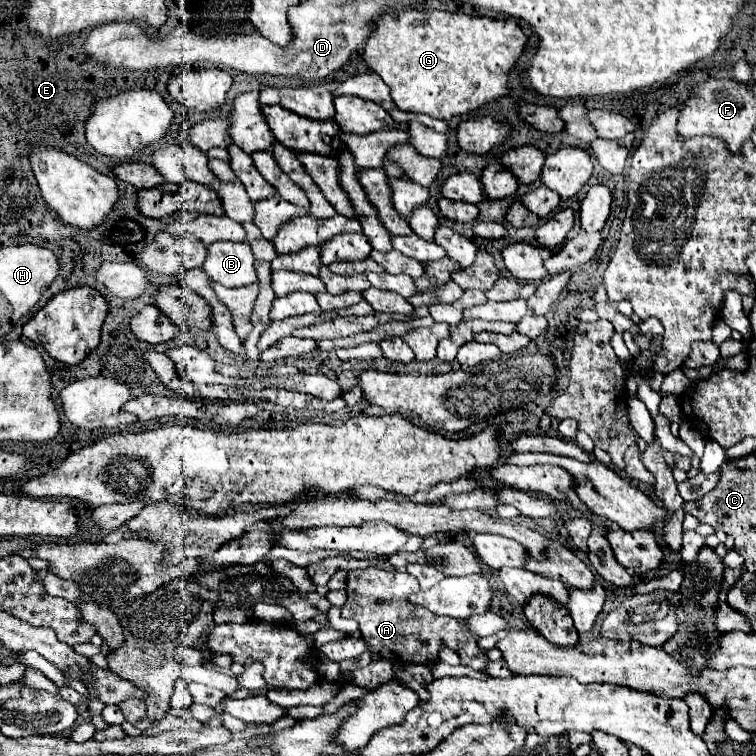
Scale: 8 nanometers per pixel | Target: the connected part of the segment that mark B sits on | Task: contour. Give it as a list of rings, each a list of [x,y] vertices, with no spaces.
[[[212,243],[202,269],[212,281],[224,287],[244,287],[258,281],[248,243]]]

